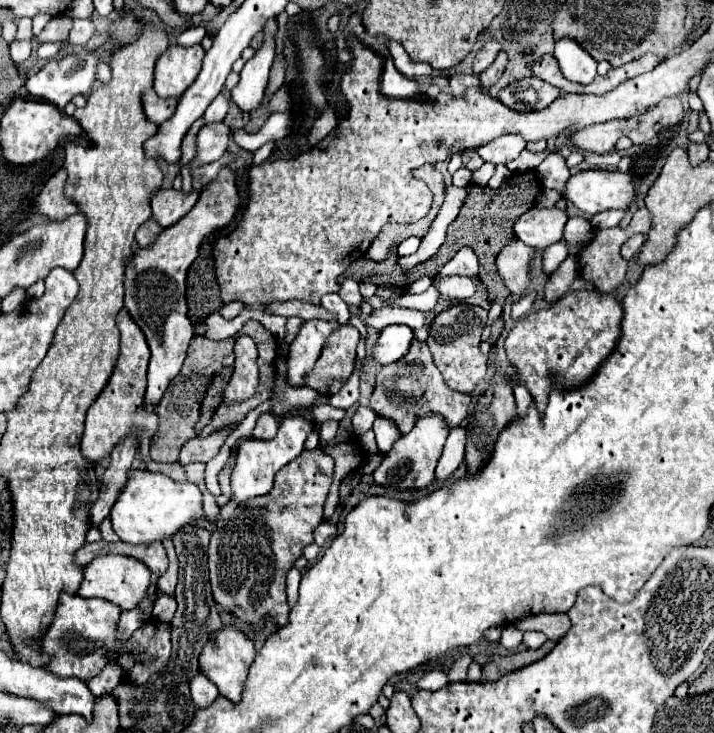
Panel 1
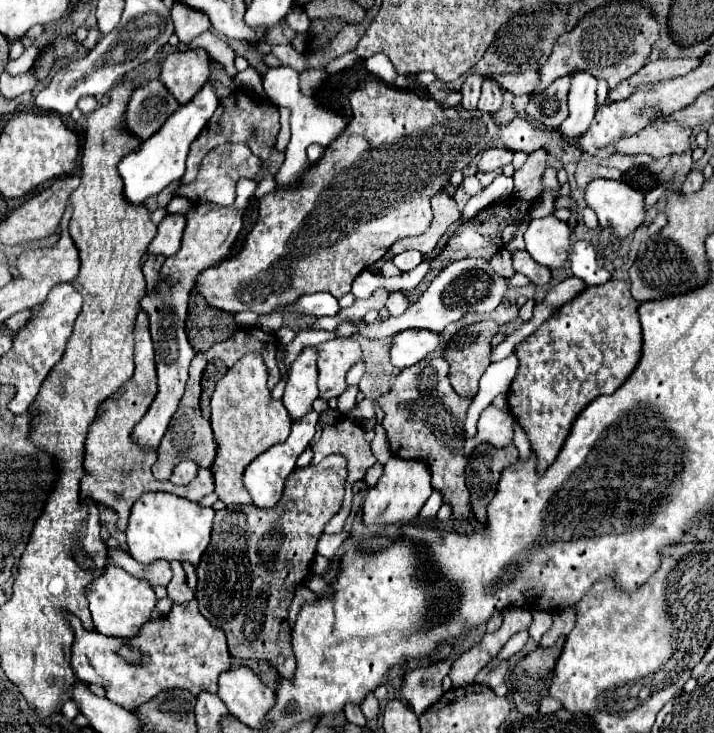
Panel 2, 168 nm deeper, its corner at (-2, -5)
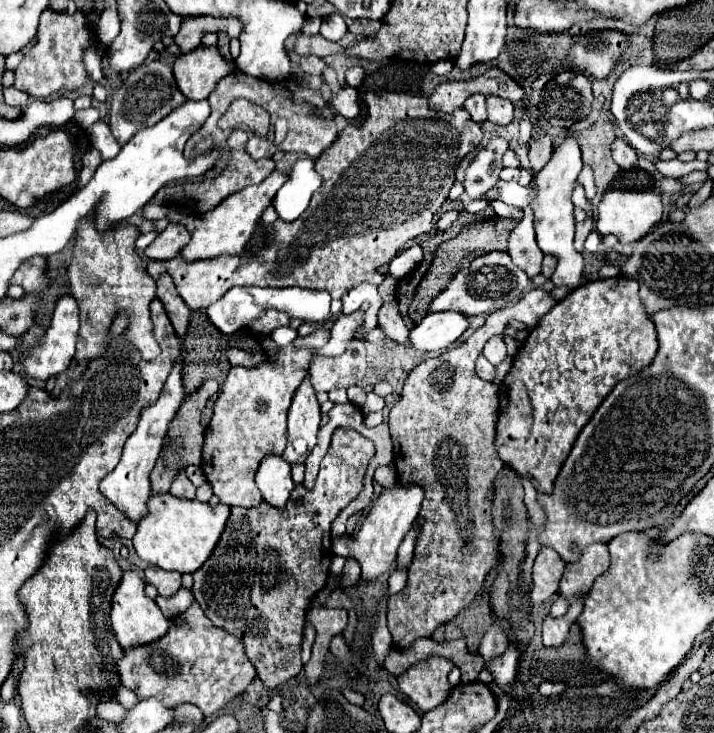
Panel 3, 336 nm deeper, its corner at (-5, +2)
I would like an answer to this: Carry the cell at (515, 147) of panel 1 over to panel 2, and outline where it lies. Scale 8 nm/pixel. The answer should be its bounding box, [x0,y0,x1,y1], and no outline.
[478,149,512,173]

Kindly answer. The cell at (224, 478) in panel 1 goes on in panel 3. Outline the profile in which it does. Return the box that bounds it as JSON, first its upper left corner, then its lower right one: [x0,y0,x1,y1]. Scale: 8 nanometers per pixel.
[201,312,363,506]

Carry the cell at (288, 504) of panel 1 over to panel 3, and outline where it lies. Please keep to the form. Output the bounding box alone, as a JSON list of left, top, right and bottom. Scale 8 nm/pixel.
[193,428,375,690]

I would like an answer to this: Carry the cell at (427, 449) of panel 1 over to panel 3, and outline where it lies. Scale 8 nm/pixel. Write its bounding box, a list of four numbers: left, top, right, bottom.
[333,478,423,580]

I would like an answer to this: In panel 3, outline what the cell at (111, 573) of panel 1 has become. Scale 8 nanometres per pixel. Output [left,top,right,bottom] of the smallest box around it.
[111,570,169,648]

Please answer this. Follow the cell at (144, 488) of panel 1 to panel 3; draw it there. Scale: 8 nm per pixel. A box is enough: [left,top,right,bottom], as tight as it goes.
[133,492,229,574]

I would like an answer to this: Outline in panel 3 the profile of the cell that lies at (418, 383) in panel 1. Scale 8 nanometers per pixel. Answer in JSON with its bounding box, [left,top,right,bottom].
[387,292,555,648]

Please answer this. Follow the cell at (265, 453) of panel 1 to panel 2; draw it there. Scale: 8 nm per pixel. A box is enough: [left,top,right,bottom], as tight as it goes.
[244,411,320,507]

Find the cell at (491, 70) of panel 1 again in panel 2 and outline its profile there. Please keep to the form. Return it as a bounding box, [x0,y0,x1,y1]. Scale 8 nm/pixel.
[478,79,502,115]

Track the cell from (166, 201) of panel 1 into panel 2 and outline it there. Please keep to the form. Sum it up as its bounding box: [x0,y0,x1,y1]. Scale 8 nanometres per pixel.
[148,215,186,255]

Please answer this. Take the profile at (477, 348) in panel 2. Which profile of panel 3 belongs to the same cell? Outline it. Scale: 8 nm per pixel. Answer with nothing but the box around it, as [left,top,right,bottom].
[475,356,495,382]

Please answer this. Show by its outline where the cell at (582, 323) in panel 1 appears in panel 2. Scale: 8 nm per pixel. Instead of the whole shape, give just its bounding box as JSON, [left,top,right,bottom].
[506,279,642,473]

